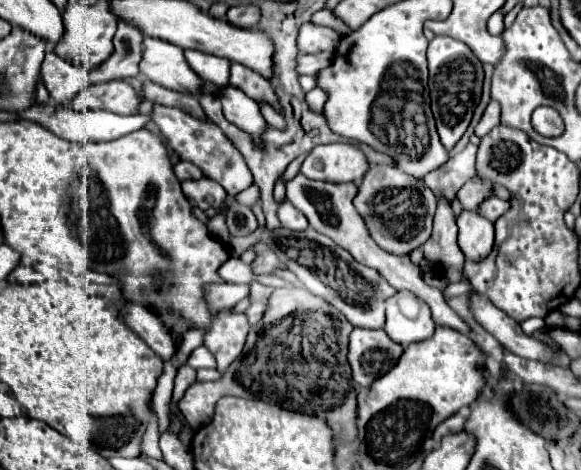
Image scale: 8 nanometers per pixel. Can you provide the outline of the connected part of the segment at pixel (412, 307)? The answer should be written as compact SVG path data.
M400 291L386 303L384 331L390 339L402 347L428 339L436 325L430 317L430 309L410 291Z

